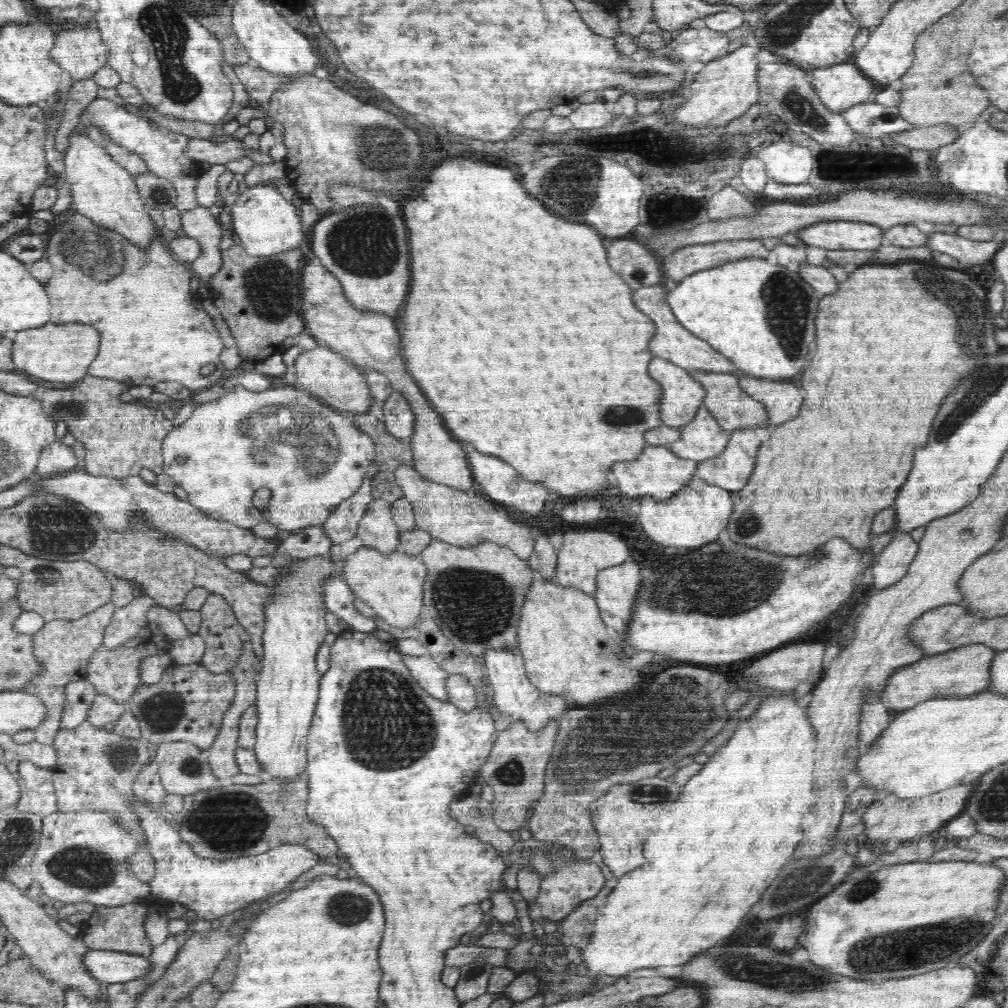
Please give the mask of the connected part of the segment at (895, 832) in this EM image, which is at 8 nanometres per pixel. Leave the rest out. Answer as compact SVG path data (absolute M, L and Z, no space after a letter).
M975 783L971 785L951 786L949 789L941 790L940 793L932 793L917 799L901 799L893 794L883 794L882 797L865 808L862 815L864 832L868 840L903 840L910 841L927 833L937 831L950 819L956 818L964 812L967 798L974 790Z

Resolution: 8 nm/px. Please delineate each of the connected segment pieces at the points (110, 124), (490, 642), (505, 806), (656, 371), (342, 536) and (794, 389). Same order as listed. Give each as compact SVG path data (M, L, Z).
M99 97L88 104L86 110L80 114L80 121L80 130L87 131L92 126L99 128L108 134L112 141L138 154L154 174L172 182L177 192L175 207L178 210L185 211L199 207L196 198L196 182L207 170L202 169L199 160L194 160L184 153L186 144L190 142L190 137L164 130L155 126L153 122L149 122L148 119L128 112L121 105Z
M436 539L419 554L419 557L427 566L423 584L423 615L439 626L448 641L457 646L462 654L479 658L490 649L518 651L517 628L520 610L526 602L527 588L537 578L534 570L526 567L529 565L528 560L518 558L514 551L494 542L480 542L470 548L461 548Z
M556 719L550 720L544 729L536 732L530 731L524 721L513 721L506 730L499 733L492 752L481 766L481 776L492 787L494 793L494 799L491 801L492 819L500 830L510 832L526 827L533 802L538 800L544 792L545 770L550 762L552 750L554 750L558 729L559 721Z
M655 356L650 361L647 371L662 389L661 424L678 429L690 422L701 407L706 389L689 375L689 371L660 357Z
M366 476L357 494L342 502L321 525L332 545L340 545L357 536L358 522L373 500L372 492L372 480Z
M740 375L739 387L754 400L761 402L769 414L767 428L772 429L790 418L796 418L806 392L790 380L773 381Z

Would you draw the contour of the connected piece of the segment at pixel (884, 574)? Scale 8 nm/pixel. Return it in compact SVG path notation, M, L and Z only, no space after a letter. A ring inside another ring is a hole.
M909 533L896 535L892 539L872 567L872 582L876 590L888 588L904 578L918 547L919 544L914 542Z

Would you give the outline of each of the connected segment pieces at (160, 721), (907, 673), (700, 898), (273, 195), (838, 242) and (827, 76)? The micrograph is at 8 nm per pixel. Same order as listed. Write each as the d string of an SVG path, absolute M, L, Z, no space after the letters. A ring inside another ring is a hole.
M170 664L156 685L144 685L131 694L128 706L138 721L141 739L160 746L164 742L188 741L208 751L222 726L226 710L234 702L236 679L230 673L214 674L201 664Z
M972 644L924 657L918 662L903 666L887 678L878 694L893 715L914 708L917 704L936 697L970 696L984 691L990 682L990 667L998 651L985 644Z
M784 691L784 695L780 697L770 697L766 702L762 703L755 711L738 725L738 728L731 734L727 746L720 748L718 752L709 756L708 762L683 786L680 798L674 802L674 808L670 810L670 814L674 816L666 816L666 820L660 820L660 828L658 828L658 836L650 836L644 844L644 852L646 852L646 862L648 868L638 868L634 872L628 874L628 884L613 884L613 890L608 894L607 903L602 906L602 910L598 912L595 927L591 934L591 939L582 953L582 963L578 967L572 967L571 970L576 975L590 974L593 977L612 976L614 978L626 978L626 974L640 969L658 968L658 966L680 966L684 962L688 962L694 954L716 946L718 942L722 942L724 938L728 938L732 932L736 932L736 928L742 922L742 916L750 912L750 908L758 902L758 898L762 898L762 894L766 892L766 888L772 884L772 880L776 878L776 874L780 872L780 868L792 858L792 854L796 852L794 846L798 846L798 842L802 842L802 834L804 834L804 826L808 828L814 818L810 814L812 806L816 801L813 793L815 758L814 752L817 746L816 733L814 727L810 725L808 719L808 711L806 708L800 707L792 696L798 696L800 691Z
M272 184L248 187L231 206L231 215L231 232L250 256L272 256L276 252L286 252L295 249L304 240L301 217L297 215L295 206L284 199Z
M831 220L797 230L806 246L826 250L874 250L881 246L883 228L868 222Z
M844 62L814 70L810 83L822 104L834 112L871 100L876 92L872 79L868 79L856 64Z

